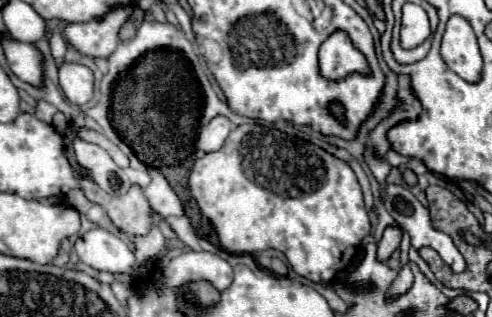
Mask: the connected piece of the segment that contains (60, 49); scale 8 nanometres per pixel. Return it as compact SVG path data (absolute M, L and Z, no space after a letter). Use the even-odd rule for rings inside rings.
M54 30L52 32L52 36L50 36L50 50L52 50L55 63L60 66L62 60L64 60L64 54L66 54L66 40L60 34L60 30Z

